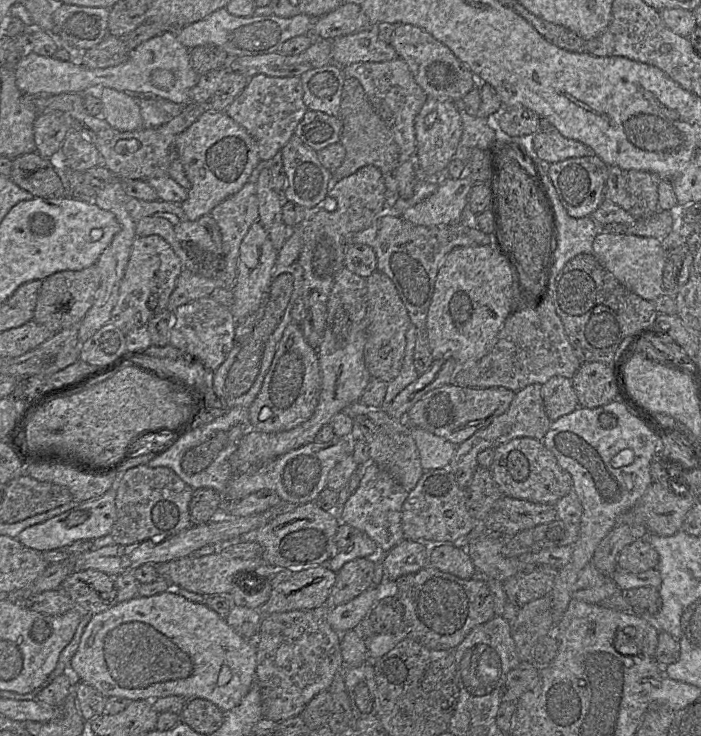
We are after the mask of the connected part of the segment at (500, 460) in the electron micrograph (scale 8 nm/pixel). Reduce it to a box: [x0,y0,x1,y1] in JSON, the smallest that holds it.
[489,437,573,504]

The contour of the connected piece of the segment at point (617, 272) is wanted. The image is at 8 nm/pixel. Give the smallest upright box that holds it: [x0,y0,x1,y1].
[593,234,668,301]

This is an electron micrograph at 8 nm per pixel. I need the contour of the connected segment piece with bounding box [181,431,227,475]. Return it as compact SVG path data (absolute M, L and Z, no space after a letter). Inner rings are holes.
M218 431L202 443L188 449L181 460L182 469L189 475L203 471L227 444L225 431Z

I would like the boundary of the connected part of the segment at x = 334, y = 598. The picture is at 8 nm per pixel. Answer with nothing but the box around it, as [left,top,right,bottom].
[325,558,374,607]

